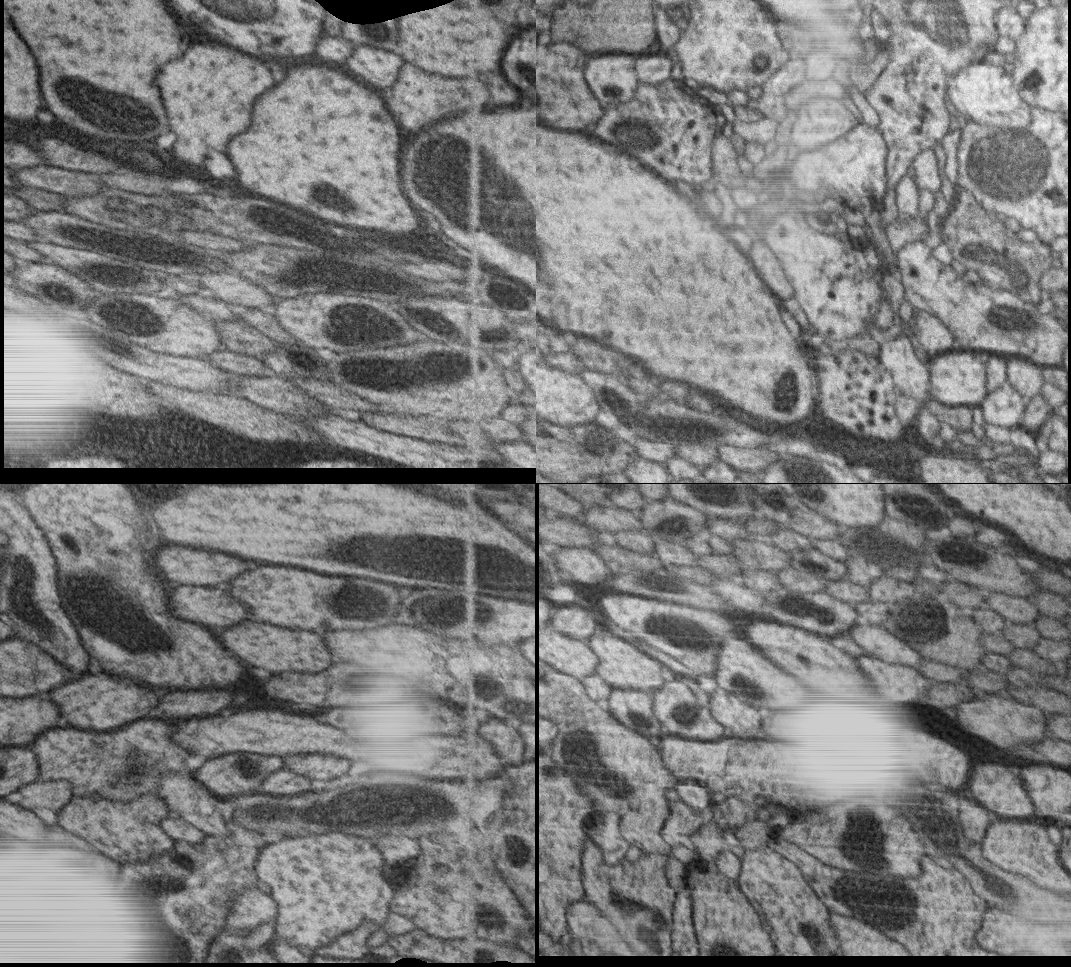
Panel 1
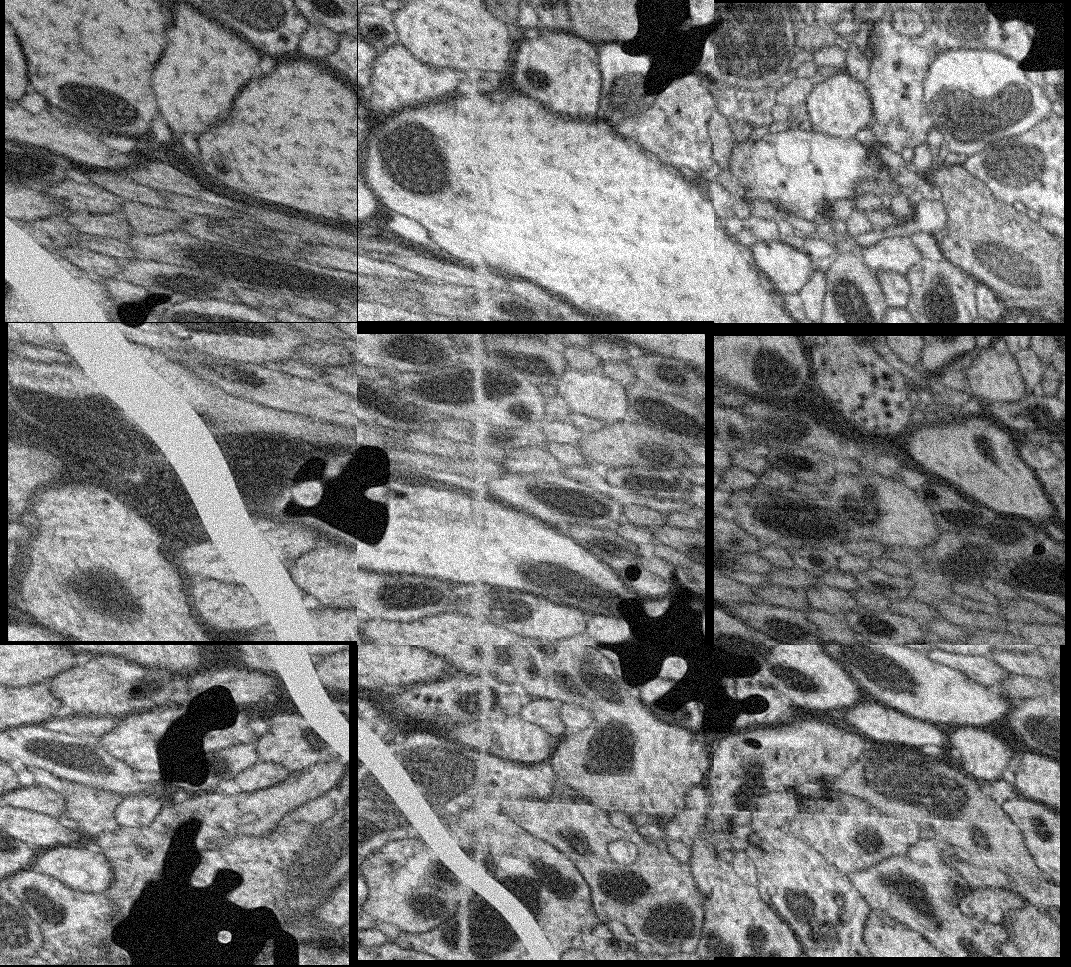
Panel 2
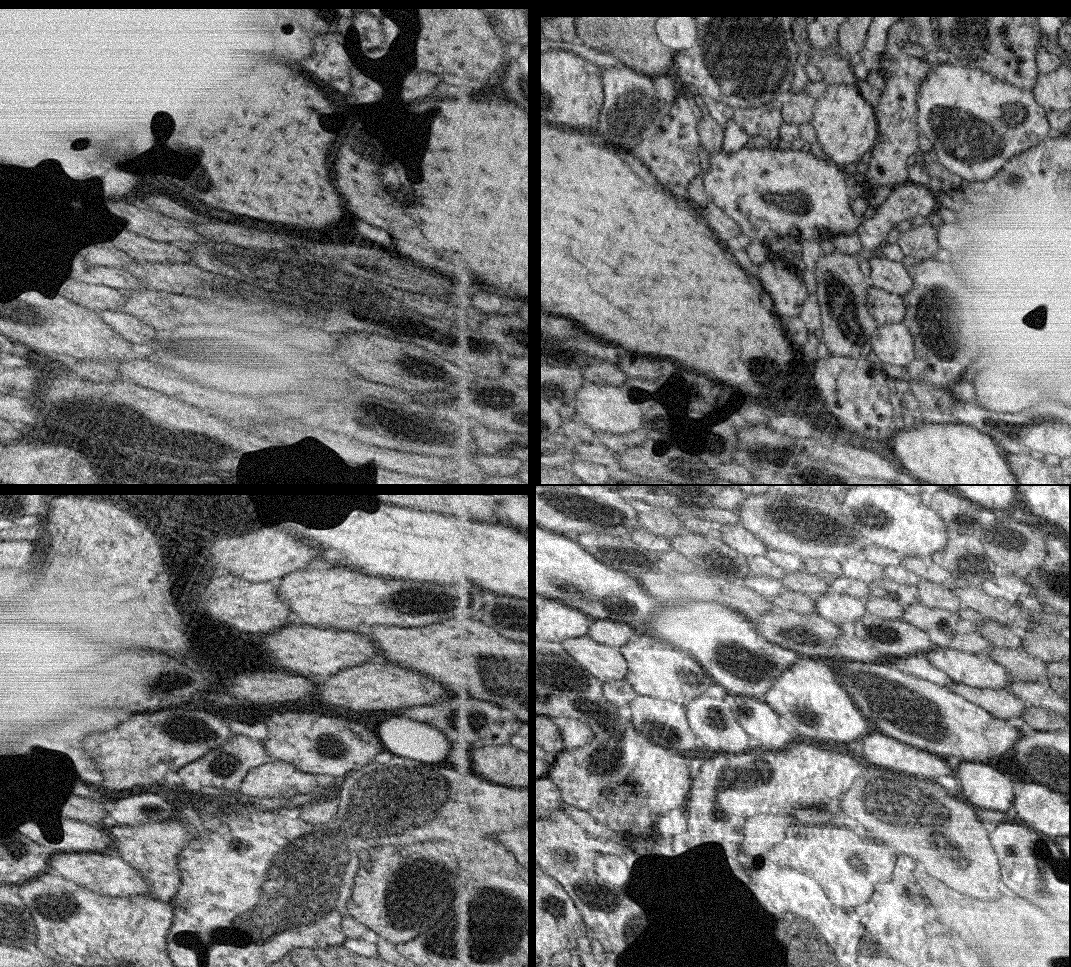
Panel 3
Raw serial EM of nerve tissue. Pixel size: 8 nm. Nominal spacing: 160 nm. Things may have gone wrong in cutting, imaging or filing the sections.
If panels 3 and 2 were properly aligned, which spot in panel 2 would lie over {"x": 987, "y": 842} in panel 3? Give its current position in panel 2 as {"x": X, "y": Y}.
{"x": 1003, "y": 812}

